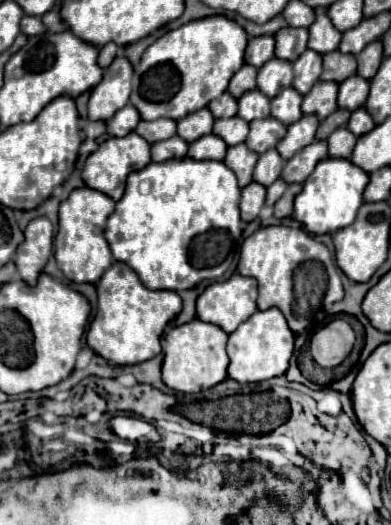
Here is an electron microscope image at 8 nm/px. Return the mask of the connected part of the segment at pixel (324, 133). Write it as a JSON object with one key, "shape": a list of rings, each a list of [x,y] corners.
{"shape":[[[338,109],[338,111],[334,111],[330,117],[326,117],[326,119],[320,123],[318,133],[316,133],[316,139],[318,139],[318,141],[328,139],[330,133],[332,133],[334,129],[338,129],[338,127],[344,127],[344,125],[348,123],[348,119],[350,119],[350,113],[348,113],[346,109]]]}

